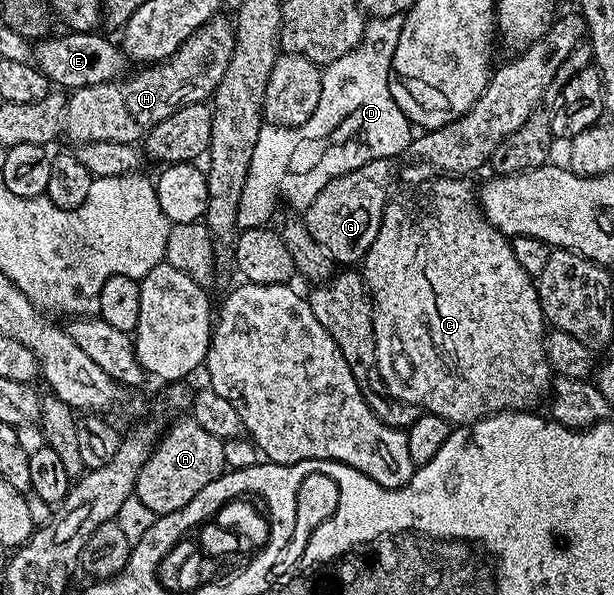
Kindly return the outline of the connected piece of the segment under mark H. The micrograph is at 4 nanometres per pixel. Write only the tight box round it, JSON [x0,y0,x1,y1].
[61,16,235,143]

